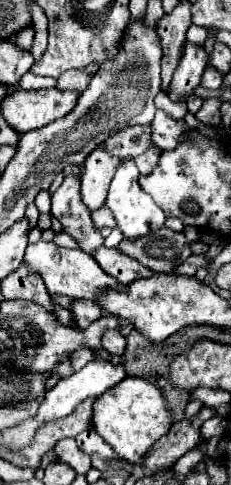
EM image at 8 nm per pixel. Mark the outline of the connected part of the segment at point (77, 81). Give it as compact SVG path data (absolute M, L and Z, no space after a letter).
M89 64L87 68L81 68L81 70L69 70L69 72L65 72L65 74L59 76L57 88L61 88L61 90L77 90L77 92L83 92L85 86L89 86L93 74L95 74L99 68L101 68L99 64Z

